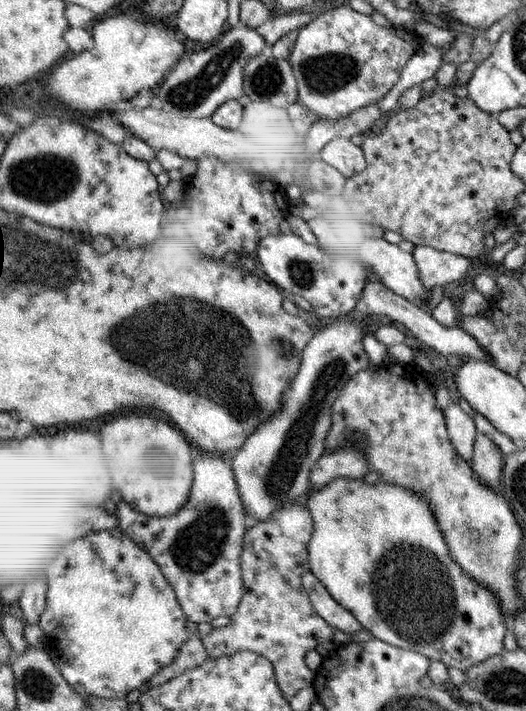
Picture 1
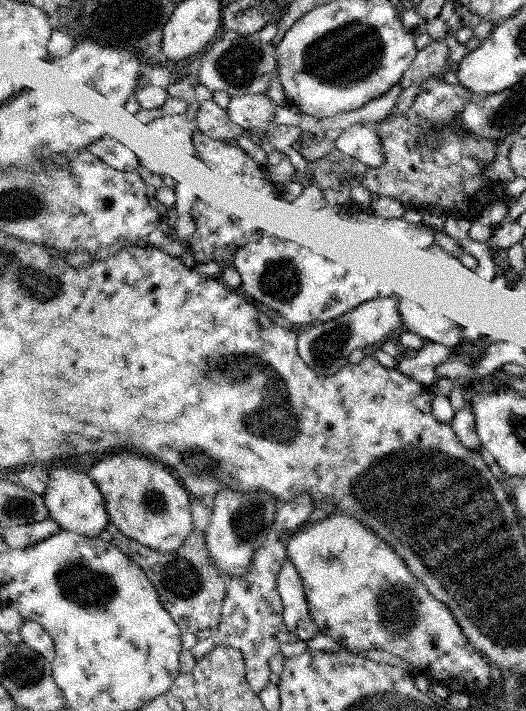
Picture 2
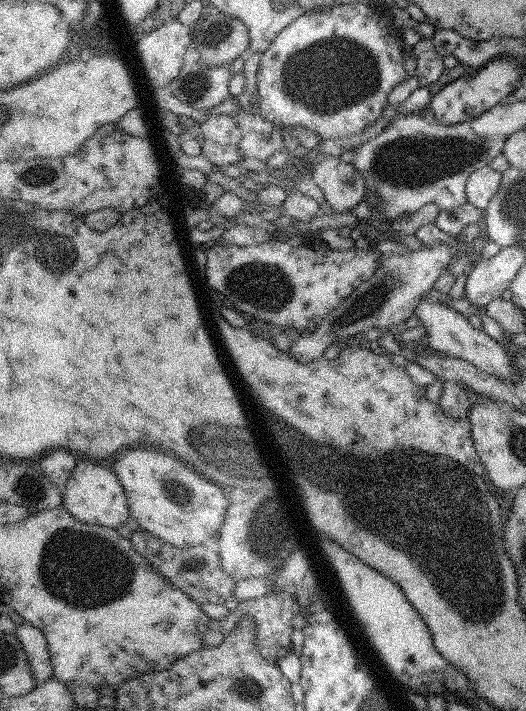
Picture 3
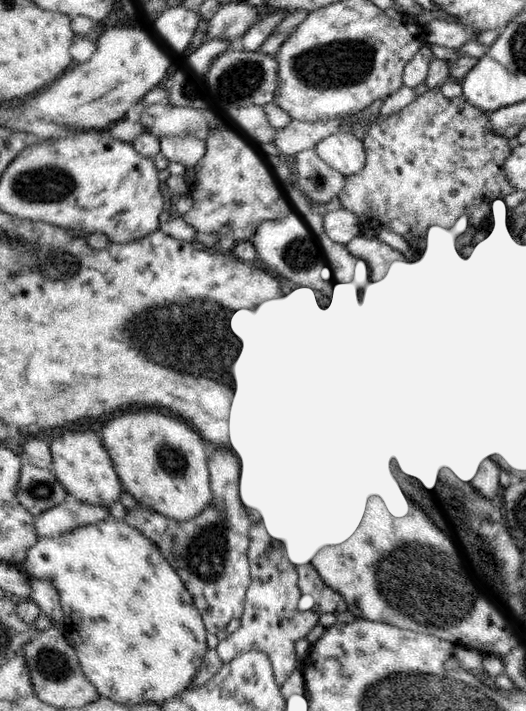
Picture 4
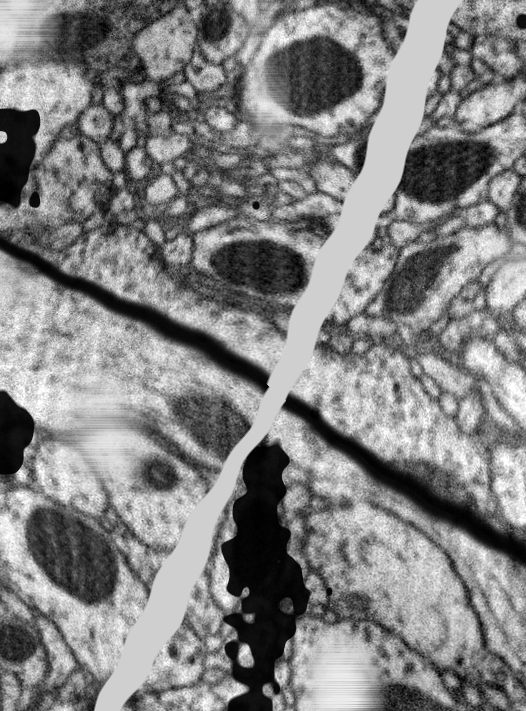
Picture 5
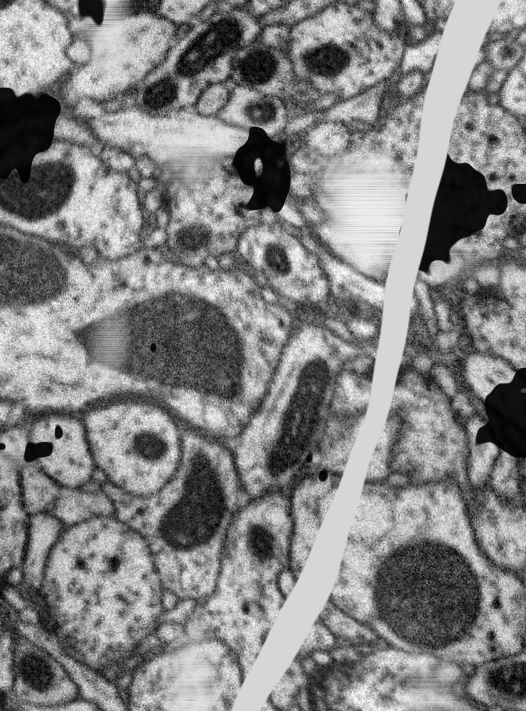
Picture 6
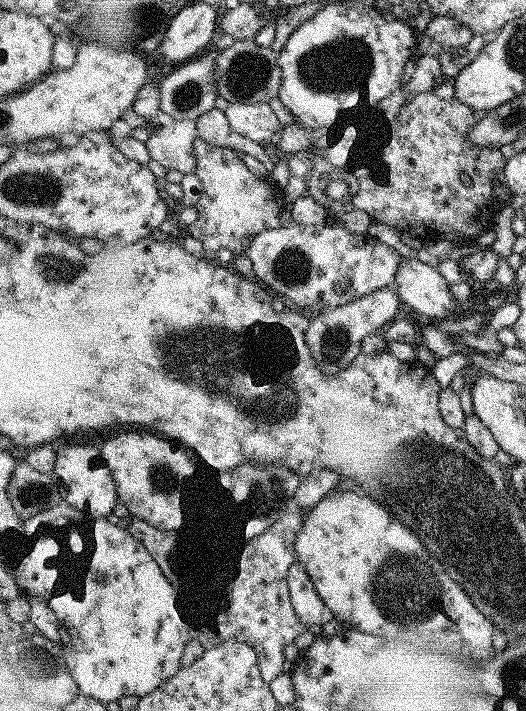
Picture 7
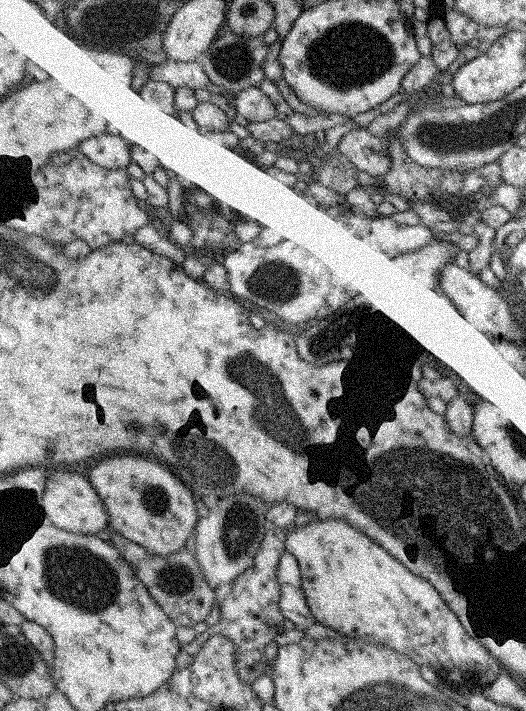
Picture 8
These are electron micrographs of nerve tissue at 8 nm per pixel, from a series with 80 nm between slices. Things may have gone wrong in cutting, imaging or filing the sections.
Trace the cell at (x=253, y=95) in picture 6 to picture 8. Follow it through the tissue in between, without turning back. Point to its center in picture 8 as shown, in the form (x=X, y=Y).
(x=253, y=104)

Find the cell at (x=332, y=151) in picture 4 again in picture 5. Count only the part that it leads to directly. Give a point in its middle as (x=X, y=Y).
(x=332, y=178)

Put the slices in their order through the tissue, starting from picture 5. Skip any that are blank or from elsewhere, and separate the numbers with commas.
5, 3, 8, 2, 7, 4, 1, 6

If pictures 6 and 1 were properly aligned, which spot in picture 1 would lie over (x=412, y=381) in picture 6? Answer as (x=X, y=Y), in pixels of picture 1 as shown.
(x=401, y=383)

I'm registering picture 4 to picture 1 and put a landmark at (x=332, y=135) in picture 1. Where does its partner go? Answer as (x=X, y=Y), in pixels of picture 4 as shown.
(x=331, y=128)

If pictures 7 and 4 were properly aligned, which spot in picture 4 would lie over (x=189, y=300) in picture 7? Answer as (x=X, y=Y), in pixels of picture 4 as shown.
(x=185, y=285)

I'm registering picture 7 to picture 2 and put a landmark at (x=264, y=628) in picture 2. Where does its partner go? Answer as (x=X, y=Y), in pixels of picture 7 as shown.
(x=271, y=614)

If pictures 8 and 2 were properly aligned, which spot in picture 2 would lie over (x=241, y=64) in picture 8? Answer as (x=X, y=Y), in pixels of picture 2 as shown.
(x=235, y=68)

